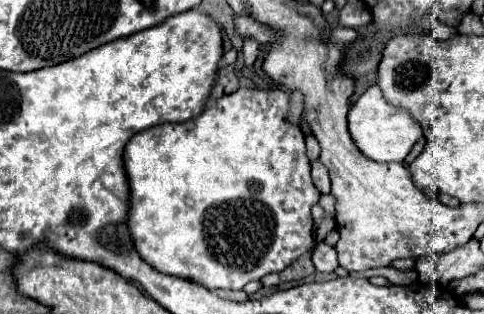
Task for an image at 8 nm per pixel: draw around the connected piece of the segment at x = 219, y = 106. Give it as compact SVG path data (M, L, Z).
M238 89L230 95L224 95L216 101L214 107L208 107L204 115L198 119L192 119L192 123L162 123L156 127L150 127L142 133L136 133L132 141L124 149L124 163L126 173L130 181L130 217L128 227L134 239L134 245L140 253L140 257L146 259L154 269L160 273L184 277L202 283L208 289L242 289L248 281L262 279L268 273L278 273L286 269L292 261L296 261L300 255L308 253L314 245L312 237L312 207L320 199L320 191L314 187L310 177L310 161L306 157L306 143L302 131L290 123L288 119L290 111L290 93L280 89Z

